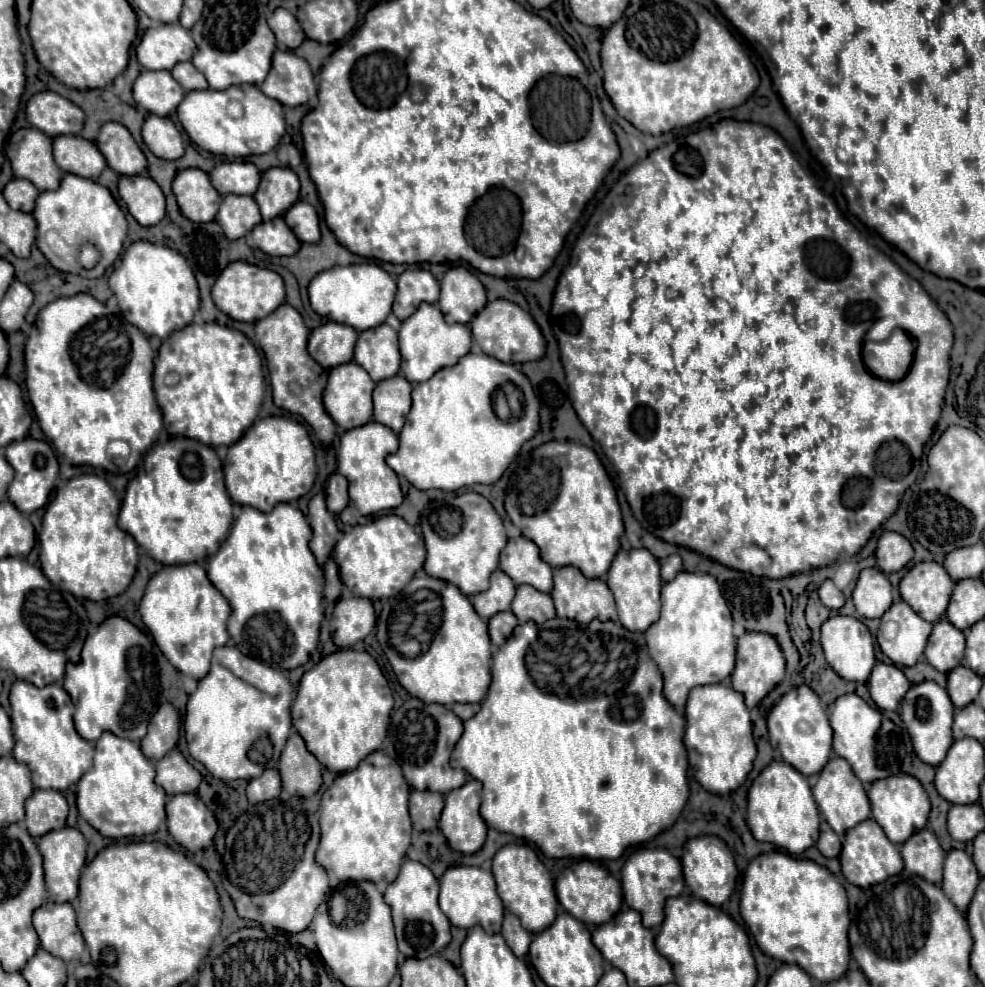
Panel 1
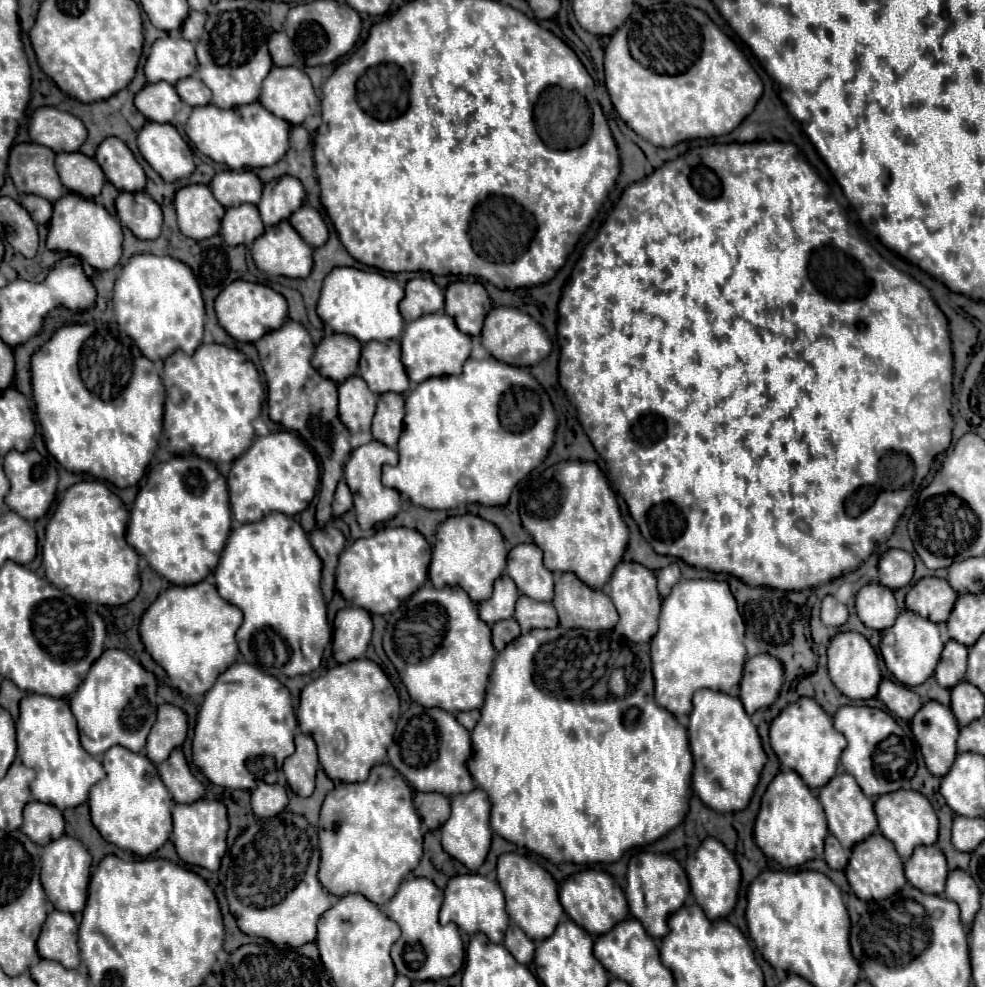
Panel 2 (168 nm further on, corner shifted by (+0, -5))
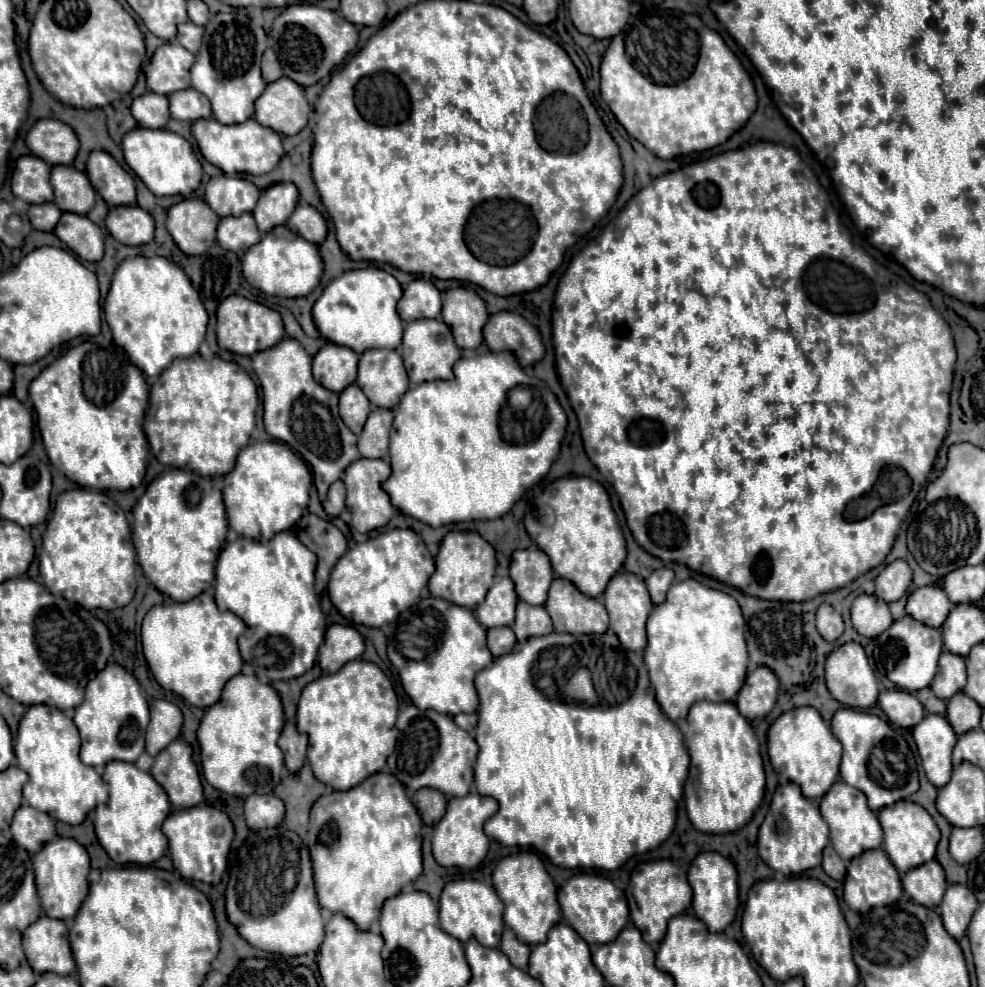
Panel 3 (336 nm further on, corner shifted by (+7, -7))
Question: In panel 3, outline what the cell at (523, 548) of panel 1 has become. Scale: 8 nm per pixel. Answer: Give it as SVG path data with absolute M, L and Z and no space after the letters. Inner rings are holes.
M527 548L513 552L511 580L519 598L527 604L545 604L547 590L553 580L553 568L549 556L539 548Z

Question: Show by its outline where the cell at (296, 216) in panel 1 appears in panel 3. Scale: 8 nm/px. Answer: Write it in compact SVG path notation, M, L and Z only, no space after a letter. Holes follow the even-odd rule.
M305 204L295 208L291 218L287 220L287 228L313 244L321 244L327 236L327 222L323 214L313 206L305 206Z

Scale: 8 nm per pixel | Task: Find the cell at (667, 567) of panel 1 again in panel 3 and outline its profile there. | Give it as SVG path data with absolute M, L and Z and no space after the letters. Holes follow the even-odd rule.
M669 568L655 570L655 572L645 580L645 584L647 584L647 590L649 590L649 594L651 594L653 604L661 604L661 602L665 600L665 596L667 596L667 590L669 590L671 584L673 584L673 570L669 570Z

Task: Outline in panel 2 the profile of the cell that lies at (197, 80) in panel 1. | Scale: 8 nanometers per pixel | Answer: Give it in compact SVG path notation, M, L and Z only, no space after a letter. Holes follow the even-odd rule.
M196 76L182 78L182 82L176 82L176 90L184 104L188 106L206 106L210 104L210 90L204 86L204 82Z

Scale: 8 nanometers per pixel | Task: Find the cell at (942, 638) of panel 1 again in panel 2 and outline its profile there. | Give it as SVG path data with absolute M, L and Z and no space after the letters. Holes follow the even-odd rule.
M948 640L942 650L942 658L934 670L938 684L944 688L952 688L960 680L964 680L966 660L968 660L968 648L962 646L960 642Z

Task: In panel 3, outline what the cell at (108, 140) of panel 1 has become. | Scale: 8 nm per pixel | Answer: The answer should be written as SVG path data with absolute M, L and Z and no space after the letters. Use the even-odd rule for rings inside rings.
M91 152L87 160L87 176L107 206L135 204L133 178L107 152Z

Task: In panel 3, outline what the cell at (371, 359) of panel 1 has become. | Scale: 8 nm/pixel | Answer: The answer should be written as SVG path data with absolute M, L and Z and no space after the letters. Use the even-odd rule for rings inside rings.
M373 348L363 352L359 360L357 384L363 388L373 406L395 410L409 386L403 358L397 350L387 348Z

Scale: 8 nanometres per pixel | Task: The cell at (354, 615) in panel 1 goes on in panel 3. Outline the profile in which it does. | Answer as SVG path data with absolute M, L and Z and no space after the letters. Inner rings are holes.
M331 624L325 636L325 644L319 650L319 666L327 674L339 672L343 664L361 658L365 646L361 634L353 626Z

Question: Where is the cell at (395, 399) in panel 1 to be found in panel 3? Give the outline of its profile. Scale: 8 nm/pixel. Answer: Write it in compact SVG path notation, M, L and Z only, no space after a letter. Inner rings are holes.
M375 408L359 436L359 454L363 458L383 458L387 460L389 430L393 424L393 412L385 408Z

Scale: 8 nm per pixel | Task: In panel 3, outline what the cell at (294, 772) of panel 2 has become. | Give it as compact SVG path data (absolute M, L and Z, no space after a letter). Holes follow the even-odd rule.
M287 722L283 728L283 734L279 738L279 746L285 754L285 766L289 772L297 772L305 762L307 752L307 736L299 734L293 722Z

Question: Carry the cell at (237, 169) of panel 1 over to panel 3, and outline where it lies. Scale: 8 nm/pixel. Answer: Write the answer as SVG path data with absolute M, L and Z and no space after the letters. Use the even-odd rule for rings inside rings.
M215 176L205 186L205 202L217 216L241 216L257 204L259 188L243 178Z

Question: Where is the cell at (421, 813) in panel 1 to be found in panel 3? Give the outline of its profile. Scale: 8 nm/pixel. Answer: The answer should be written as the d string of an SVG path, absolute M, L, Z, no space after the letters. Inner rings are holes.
M421 788L411 796L411 800L417 806L425 824L433 826L443 818L445 804L447 804L443 792L435 792L433 788Z

